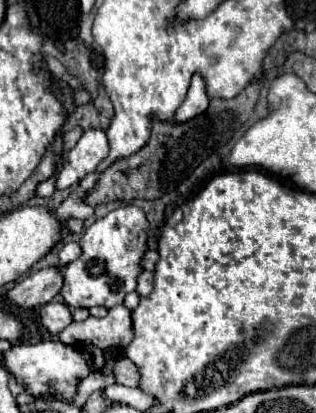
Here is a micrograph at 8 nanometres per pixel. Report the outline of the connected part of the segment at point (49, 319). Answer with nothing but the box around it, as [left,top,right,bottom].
[39,303,73,335]

